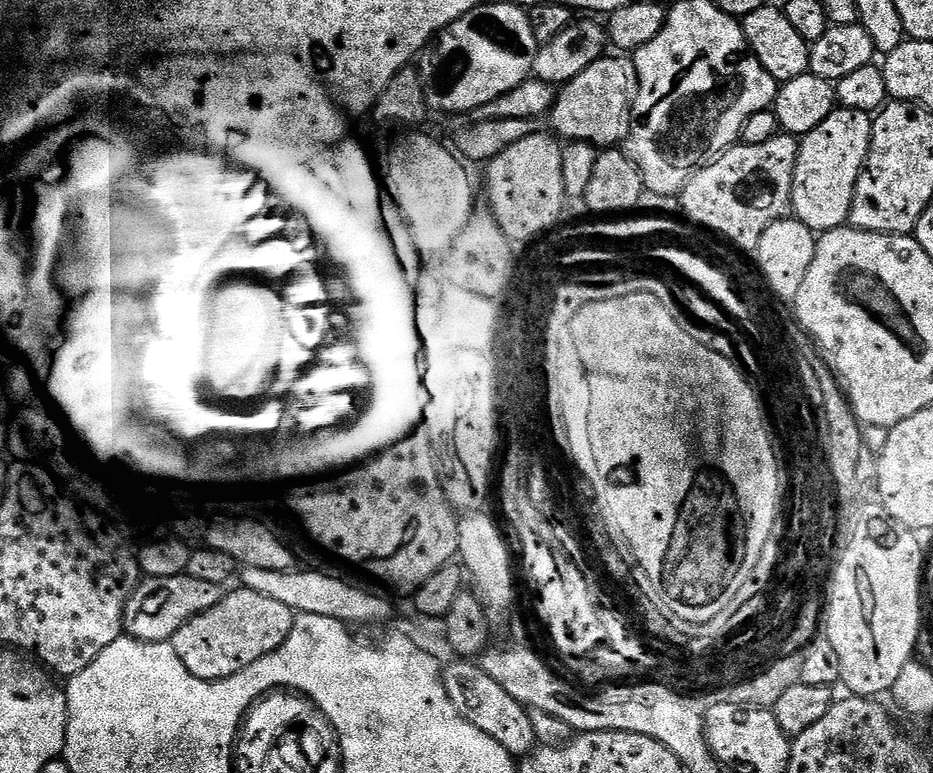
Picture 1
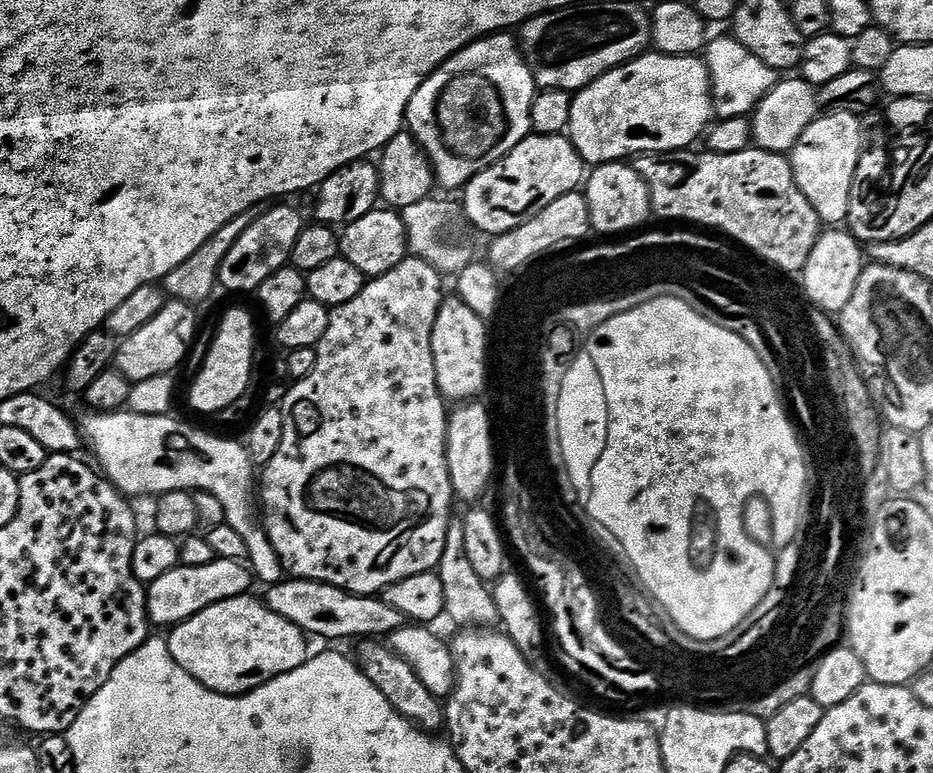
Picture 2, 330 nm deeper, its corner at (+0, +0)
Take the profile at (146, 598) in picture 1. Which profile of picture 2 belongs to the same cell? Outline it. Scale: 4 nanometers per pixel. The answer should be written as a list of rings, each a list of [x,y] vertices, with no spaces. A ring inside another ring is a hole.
[[[285,578],[267,589],[266,603],[274,614],[294,622],[309,637],[321,636],[324,640],[344,640],[347,636],[360,638],[388,638],[393,632],[402,630],[406,621],[402,610],[394,610],[379,595],[355,596],[353,592],[338,586],[323,584],[317,580]]]

